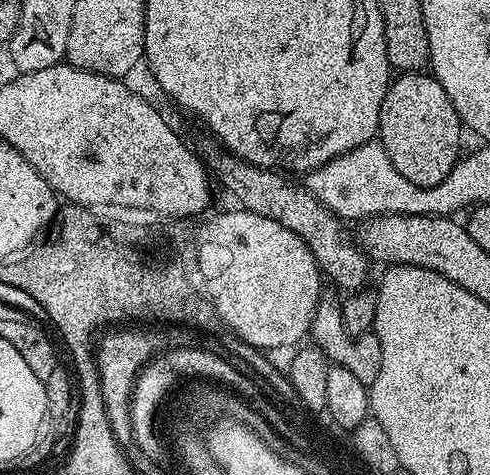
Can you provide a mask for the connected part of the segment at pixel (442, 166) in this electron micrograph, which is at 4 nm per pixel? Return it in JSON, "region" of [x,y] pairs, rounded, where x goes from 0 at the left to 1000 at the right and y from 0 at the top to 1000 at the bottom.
{"region":[[[822,152],[800,171],[786,194],[786,211],[778,211],[778,244],[773,246],[771,297],[782,301],[786,320],[794,320],[794,337],[802,337],[802,354],[827,371],[827,379],[843,379],[853,392],[890,392],[916,371],[929,343],[941,331],[937,297],[949,284],[933,236],[908,202],[908,185],[886,160],[871,152]]]}

